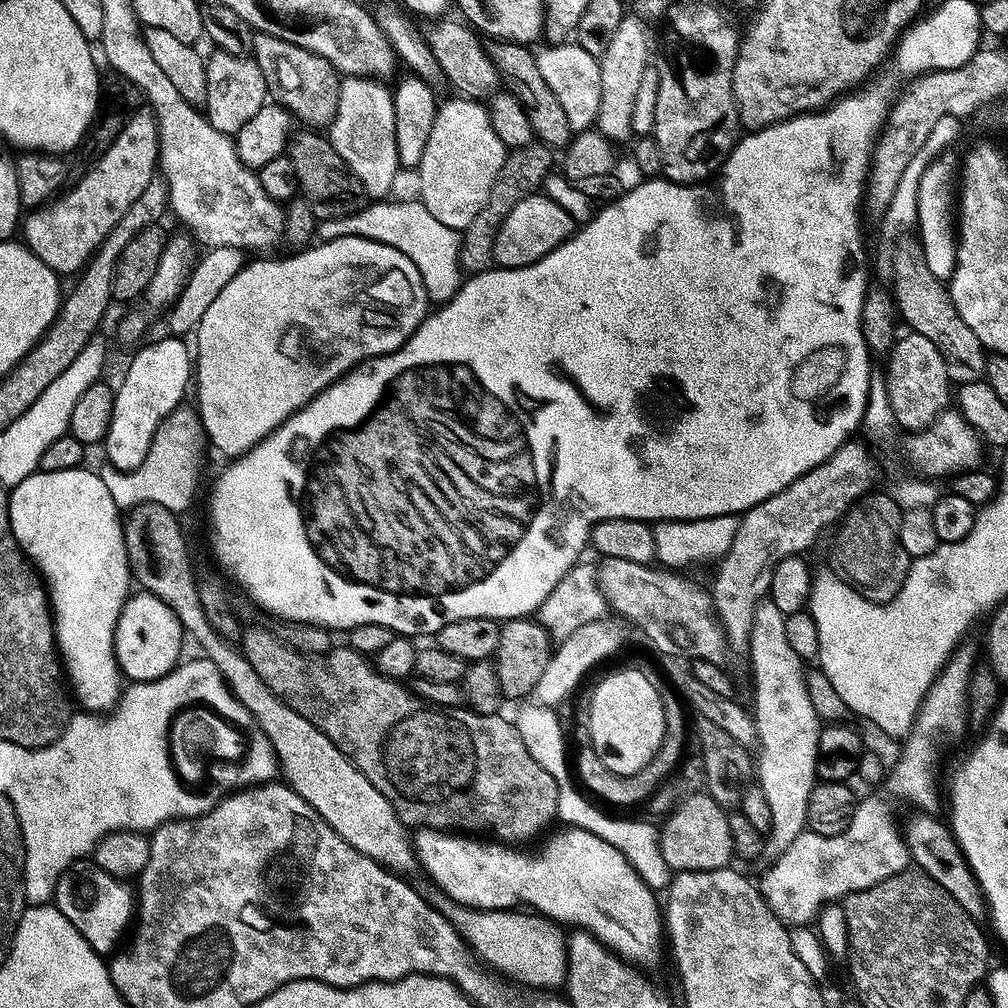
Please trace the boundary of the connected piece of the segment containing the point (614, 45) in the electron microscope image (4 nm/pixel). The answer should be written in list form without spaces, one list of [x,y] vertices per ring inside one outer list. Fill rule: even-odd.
[[[636,14],[625,15],[618,30],[614,30],[614,38],[610,38],[603,56],[599,57],[602,74],[602,102],[594,124],[600,133],[613,142],[621,142],[620,140],[633,135],[631,116],[635,96],[642,83],[643,72],[650,66],[648,28],[644,24],[648,25]]]

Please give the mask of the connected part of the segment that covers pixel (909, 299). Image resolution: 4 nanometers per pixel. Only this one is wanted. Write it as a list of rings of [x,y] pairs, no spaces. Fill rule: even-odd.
[[[912,236],[901,237],[893,248],[891,287],[901,321],[905,321],[911,331],[922,334],[938,346],[938,352],[946,362],[947,374],[953,383],[961,384],[983,379],[988,359],[985,349],[978,342],[974,330],[970,329],[966,322],[962,322],[947,285],[936,278],[926,265],[919,239]]]

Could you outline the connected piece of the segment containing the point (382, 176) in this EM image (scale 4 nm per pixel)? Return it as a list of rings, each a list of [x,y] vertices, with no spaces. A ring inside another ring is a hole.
[[[349,76],[341,79],[340,93],[338,94],[338,110],[333,118],[326,135],[328,141],[338,150],[342,162],[352,172],[353,176],[359,176],[361,180],[370,182],[376,188],[388,192],[392,183],[396,180],[396,171],[401,171],[398,154],[398,146],[395,142],[395,102],[393,100],[393,89],[387,88],[387,83],[376,78],[366,76]]]

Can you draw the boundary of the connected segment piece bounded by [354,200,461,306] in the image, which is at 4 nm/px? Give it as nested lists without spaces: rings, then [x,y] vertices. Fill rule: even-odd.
[[[420,200],[371,204],[365,205],[356,214],[355,233],[368,240],[394,246],[395,249],[406,254],[418,266],[419,273],[422,274],[429,303],[442,306],[449,302],[460,285],[458,250],[461,233],[428,215],[428,208]],[[412,216],[420,216],[416,220],[416,228],[412,228]]]

